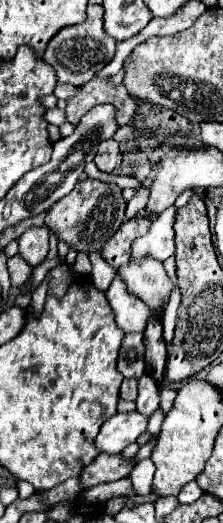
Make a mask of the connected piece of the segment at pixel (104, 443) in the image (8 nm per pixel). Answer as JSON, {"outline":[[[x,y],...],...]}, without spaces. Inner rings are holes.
{"outline":[[[118,412],[104,422],[96,438],[96,448],[106,454],[120,454],[128,444],[136,442],[138,436],[146,432],[146,426],[148,426],[148,418],[144,414]]]}

